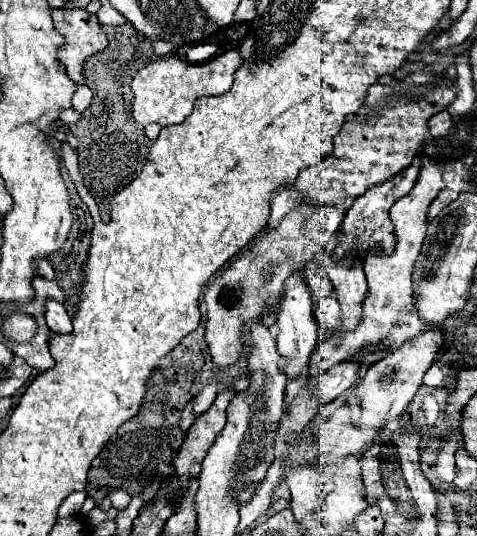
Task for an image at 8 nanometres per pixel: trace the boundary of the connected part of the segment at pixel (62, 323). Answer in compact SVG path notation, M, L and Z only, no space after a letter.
M49 302L47 304L47 312L45 312L45 320L47 320L47 326L53 334L69 334L73 324L71 324L71 318L69 314L65 312L65 308L57 302Z

